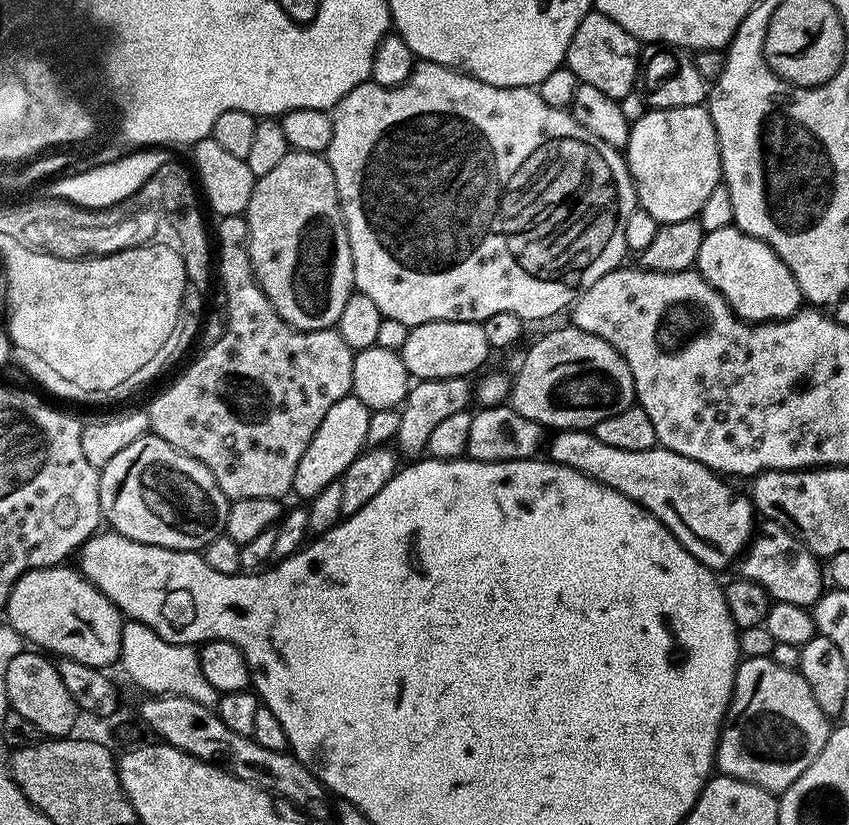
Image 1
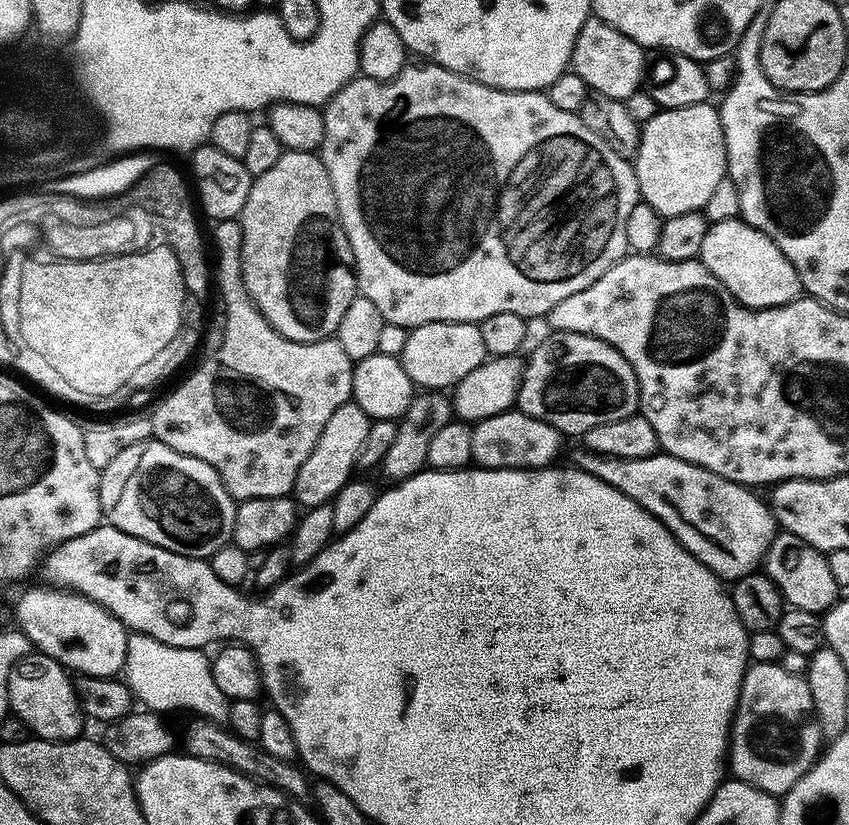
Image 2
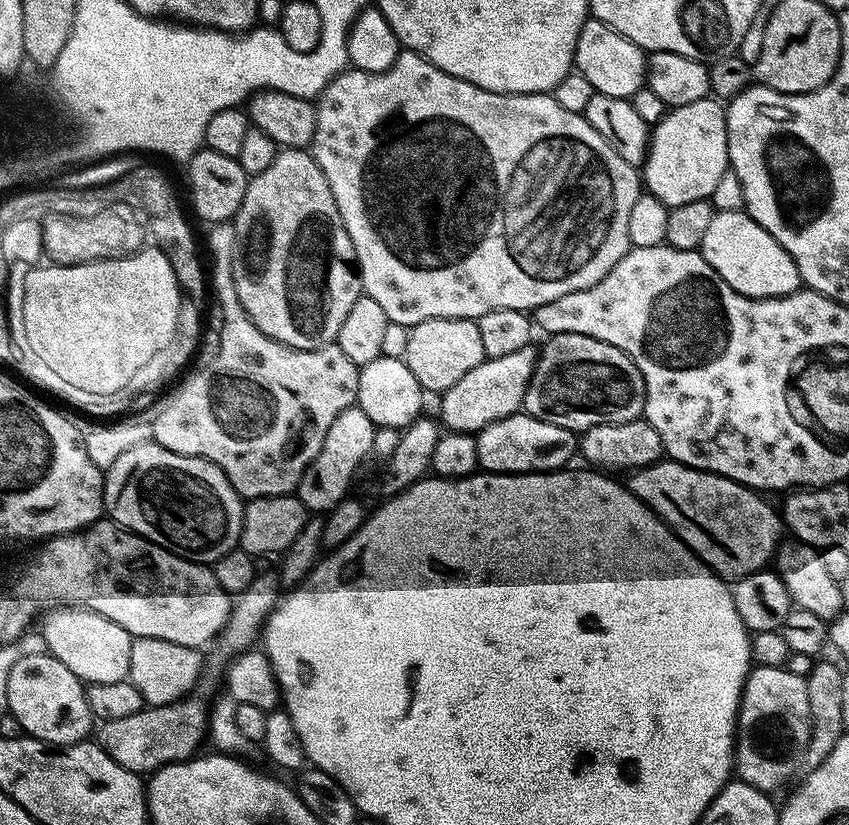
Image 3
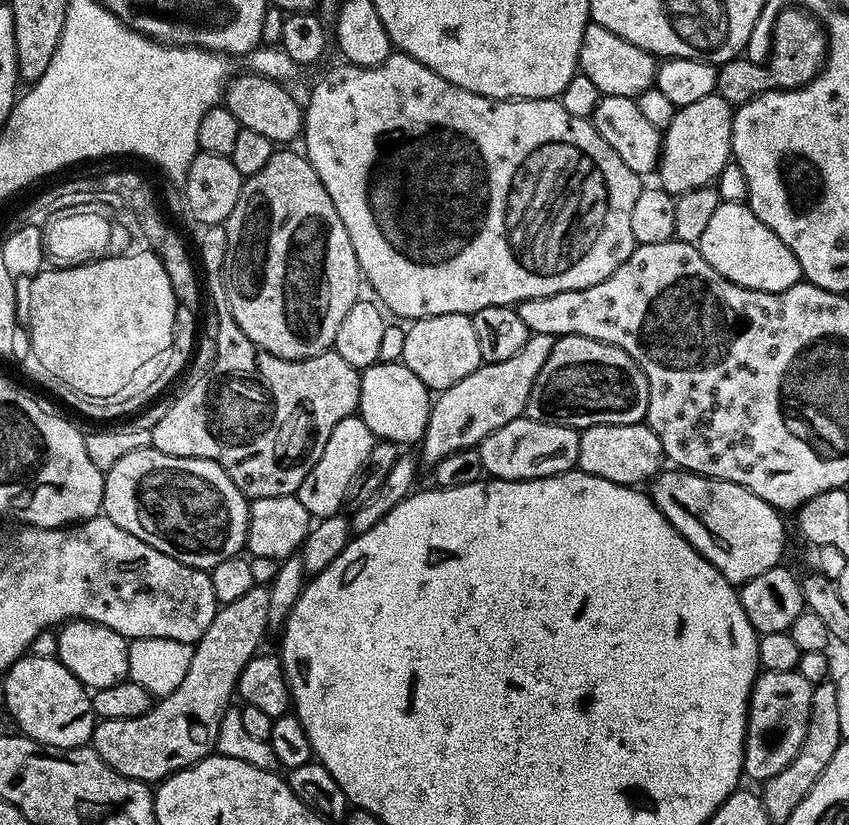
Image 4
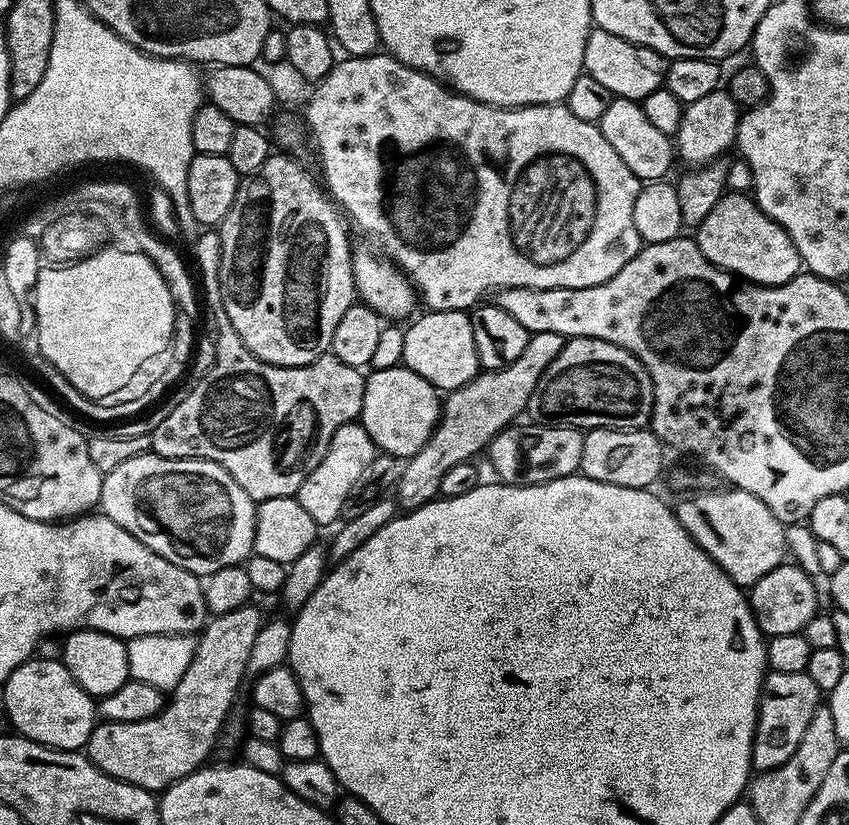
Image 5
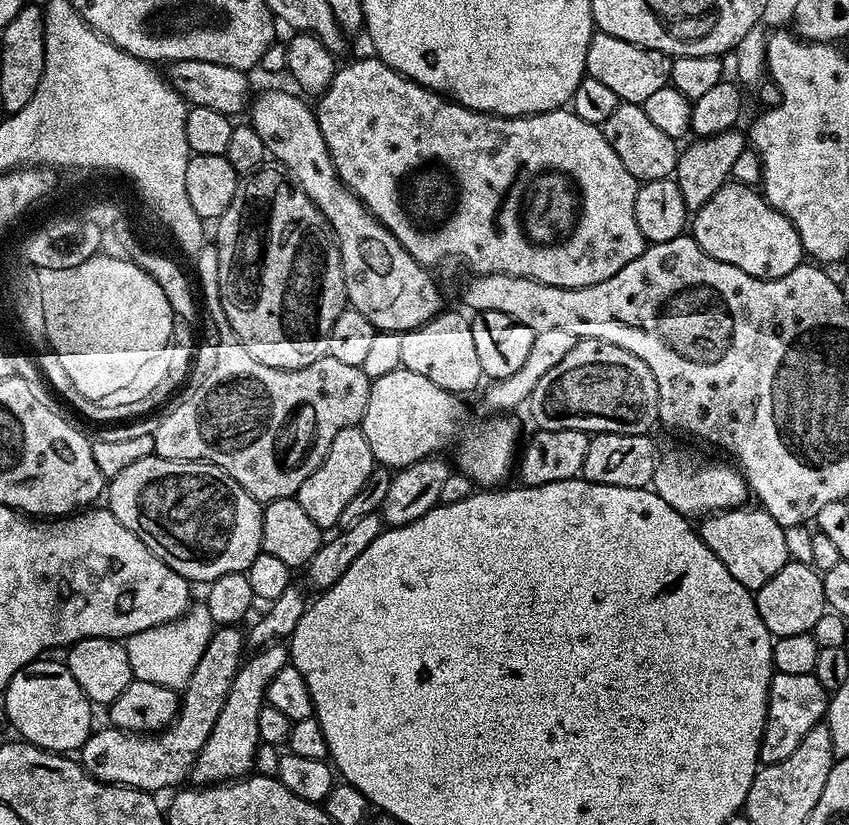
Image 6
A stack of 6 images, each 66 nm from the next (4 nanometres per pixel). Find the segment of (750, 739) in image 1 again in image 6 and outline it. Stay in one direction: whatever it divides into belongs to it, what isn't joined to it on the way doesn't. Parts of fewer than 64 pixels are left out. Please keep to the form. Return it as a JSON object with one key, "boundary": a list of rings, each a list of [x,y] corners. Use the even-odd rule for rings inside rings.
{"boundary":[[[776,672],[768,687],[768,709],[760,739],[760,764],[773,764],[782,762],[782,758],[790,758],[798,742],[802,742],[812,727],[825,719],[829,699],[830,694],[820,685],[816,676]]]}

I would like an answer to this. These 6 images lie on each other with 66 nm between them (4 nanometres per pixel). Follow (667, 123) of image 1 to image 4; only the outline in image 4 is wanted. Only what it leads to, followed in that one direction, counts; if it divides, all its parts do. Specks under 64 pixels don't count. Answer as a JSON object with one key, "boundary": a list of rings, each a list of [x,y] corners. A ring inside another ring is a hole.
{"boundary":[[[713,94],[698,102],[690,102],[690,106],[676,109],[670,126],[662,132],[659,187],[675,197],[690,190],[709,187],[733,159],[733,131],[734,108],[721,96]]]}

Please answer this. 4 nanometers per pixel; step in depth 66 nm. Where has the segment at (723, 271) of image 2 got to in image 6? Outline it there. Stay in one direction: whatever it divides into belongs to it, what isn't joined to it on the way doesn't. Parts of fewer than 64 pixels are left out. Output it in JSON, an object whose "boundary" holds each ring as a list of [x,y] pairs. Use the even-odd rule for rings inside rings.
{"boundary":[[[735,182],[724,184],[718,194],[710,198],[710,202],[695,209],[690,220],[690,235],[698,242],[702,251],[718,258],[718,262],[730,262],[730,266],[738,266],[738,270],[746,270],[746,274],[754,274],[763,280],[773,280],[790,274],[790,270],[798,267],[806,256],[798,230],[790,222],[790,218],[786,218],[786,214],[768,203],[756,188]]]}

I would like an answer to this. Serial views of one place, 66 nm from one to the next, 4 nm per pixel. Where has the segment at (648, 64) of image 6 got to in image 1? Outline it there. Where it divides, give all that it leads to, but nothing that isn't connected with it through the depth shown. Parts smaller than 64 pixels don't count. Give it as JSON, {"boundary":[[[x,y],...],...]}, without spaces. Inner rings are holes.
{"boundary":[[[590,10],[582,22],[578,22],[574,38],[570,38],[566,66],[580,79],[581,84],[595,86],[602,90],[602,94],[610,94],[610,98],[620,101],[637,87],[638,73],[642,68],[642,48],[636,37],[622,30],[618,22],[606,18],[606,14]]]}

